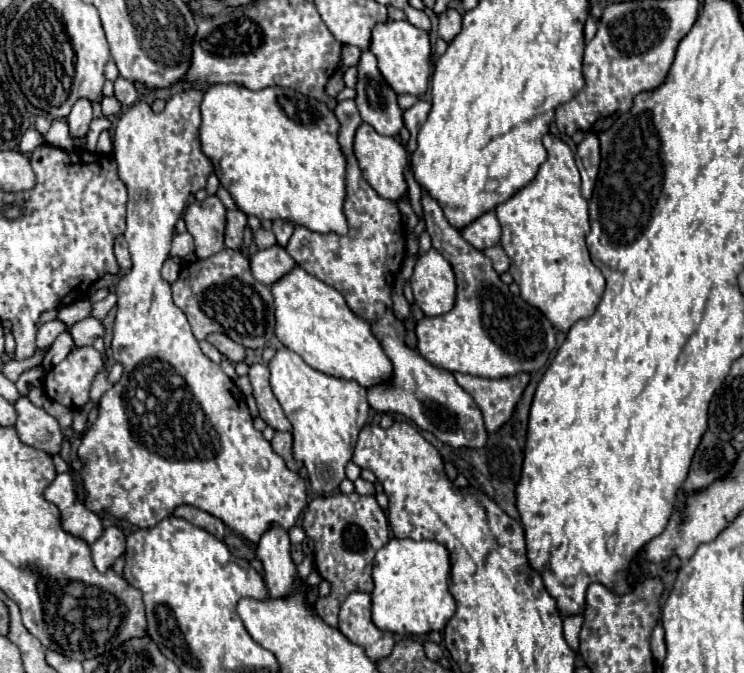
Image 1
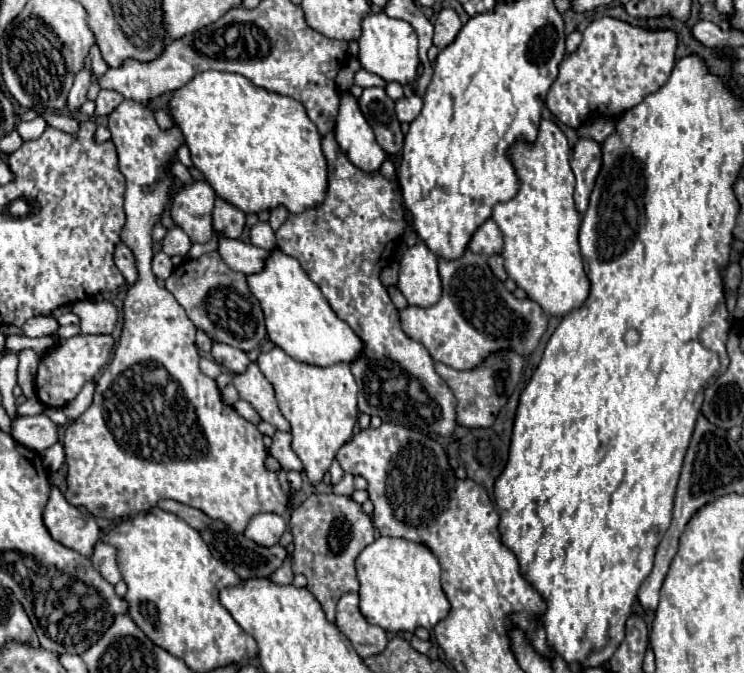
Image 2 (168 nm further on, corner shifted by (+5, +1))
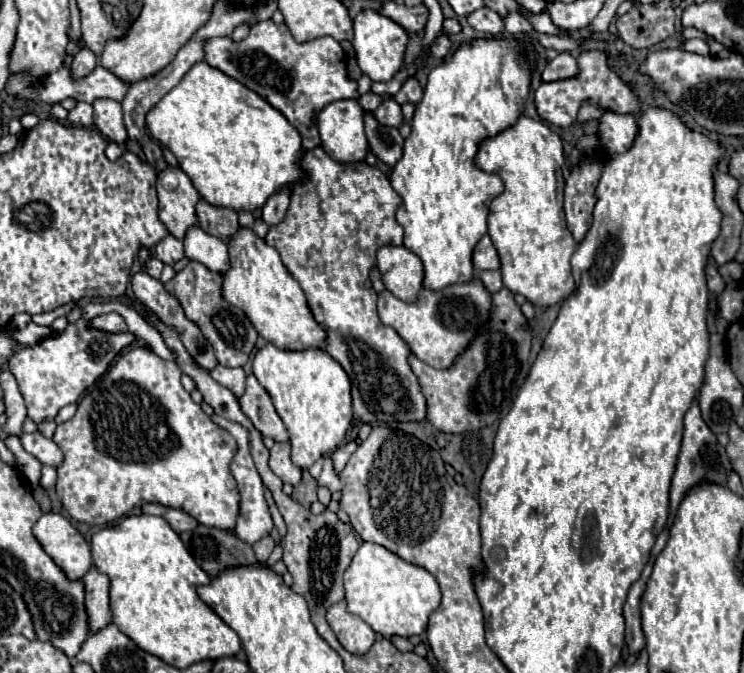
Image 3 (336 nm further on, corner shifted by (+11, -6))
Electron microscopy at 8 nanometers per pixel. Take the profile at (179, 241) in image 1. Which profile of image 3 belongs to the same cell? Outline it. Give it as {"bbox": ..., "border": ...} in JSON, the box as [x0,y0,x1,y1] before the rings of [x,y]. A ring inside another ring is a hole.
{"bbox":[155,236,185,266],"border":[[[167,236],[163,238],[157,246],[155,246],[155,258],[159,258],[163,264],[169,264],[173,266],[177,260],[181,260],[185,254],[183,254],[183,242],[177,240],[175,236]]]}

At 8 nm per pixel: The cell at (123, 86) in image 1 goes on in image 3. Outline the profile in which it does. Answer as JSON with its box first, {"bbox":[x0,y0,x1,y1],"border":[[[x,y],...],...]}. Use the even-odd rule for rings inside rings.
{"bbox":[67,102,93,126],"border":[[[77,102],[77,106],[73,110],[69,110],[67,120],[71,124],[79,124],[79,126],[91,126],[93,124],[93,108],[87,102]]]}

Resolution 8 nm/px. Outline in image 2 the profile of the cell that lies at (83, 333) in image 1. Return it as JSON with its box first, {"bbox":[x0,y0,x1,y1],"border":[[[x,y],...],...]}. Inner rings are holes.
{"bbox":[73,301,117,335],"border":[[[79,301],[73,303],[73,311],[81,317],[83,335],[105,335],[115,329],[117,309],[109,301]]]}

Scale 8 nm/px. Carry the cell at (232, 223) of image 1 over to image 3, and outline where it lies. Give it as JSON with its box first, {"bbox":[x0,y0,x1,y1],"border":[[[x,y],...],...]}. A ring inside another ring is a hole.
{"bbox":[195,198,239,240],"border":[[[203,198],[197,202],[195,206],[197,212],[197,226],[201,230],[205,230],[207,234],[219,238],[219,240],[229,240],[237,230],[239,230],[239,222],[237,222],[237,212],[229,210],[229,208],[215,208],[211,204],[207,204]]]}

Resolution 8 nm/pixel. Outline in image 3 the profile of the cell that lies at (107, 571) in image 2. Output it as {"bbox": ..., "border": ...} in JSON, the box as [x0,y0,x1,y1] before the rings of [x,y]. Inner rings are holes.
{"bbox":[83,568,111,634],"border":[[[91,568],[83,576],[83,586],[85,586],[85,608],[89,614],[89,634],[95,634],[97,630],[101,630],[101,626],[107,626],[111,622],[109,578]]]}

